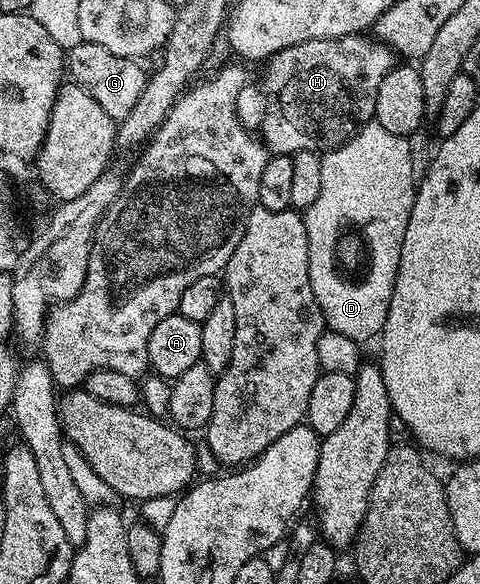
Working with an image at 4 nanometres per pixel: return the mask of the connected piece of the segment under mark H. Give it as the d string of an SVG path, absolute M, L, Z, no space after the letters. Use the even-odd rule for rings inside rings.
M367 34L313 38L309 42L289 46L267 59L262 65L263 73L256 80L255 77L248 79L237 94L235 114L243 127L252 134L258 134L264 145L275 154L340 148L364 124L372 123L377 106L377 86L381 86L381 78L385 78L396 64L395 53ZM283 120L291 132L283 132Z

